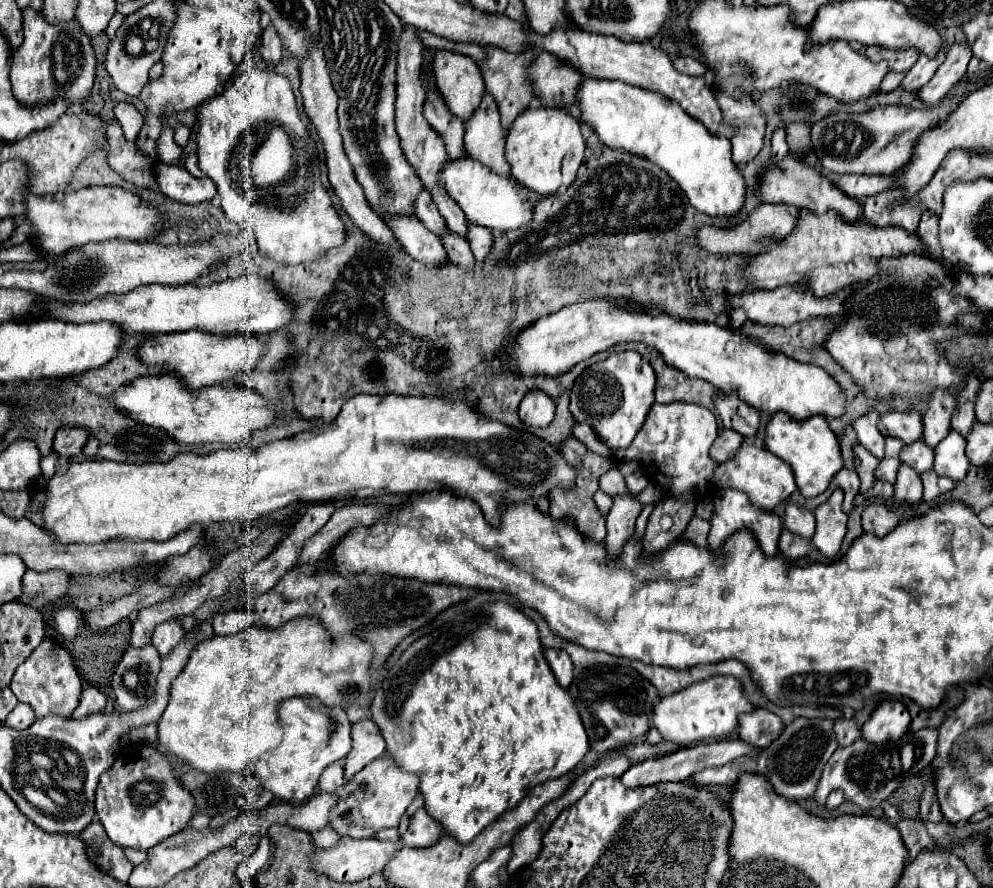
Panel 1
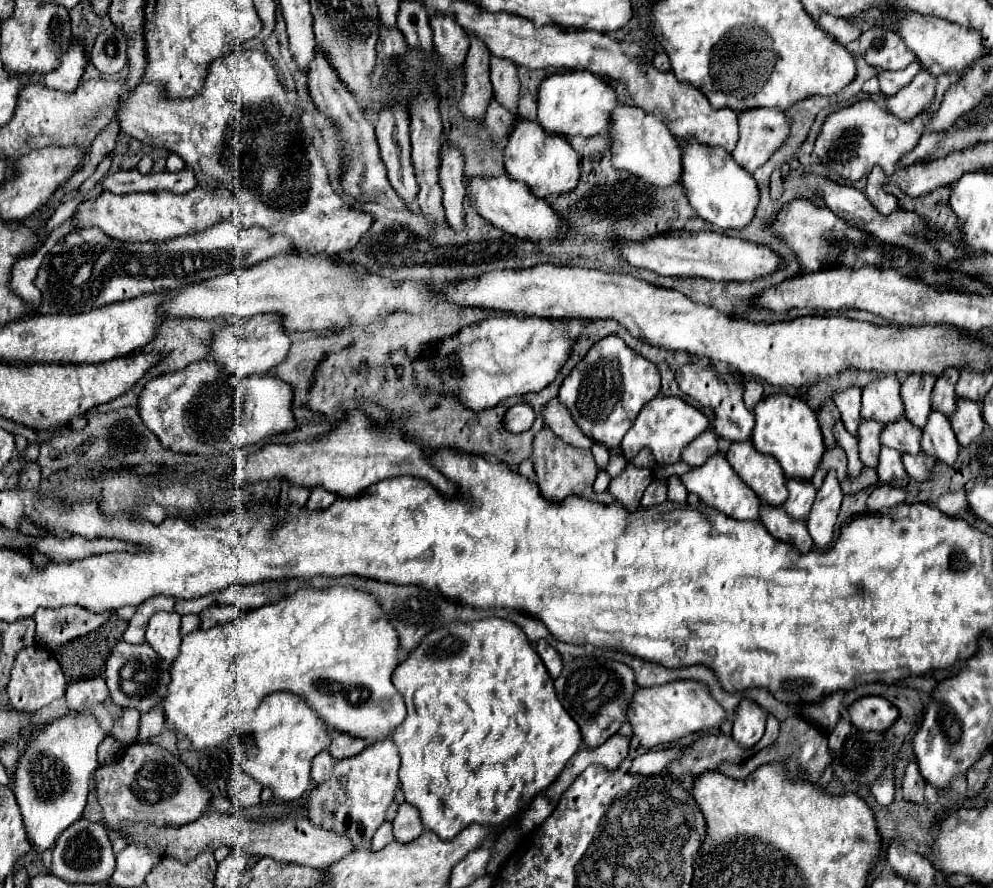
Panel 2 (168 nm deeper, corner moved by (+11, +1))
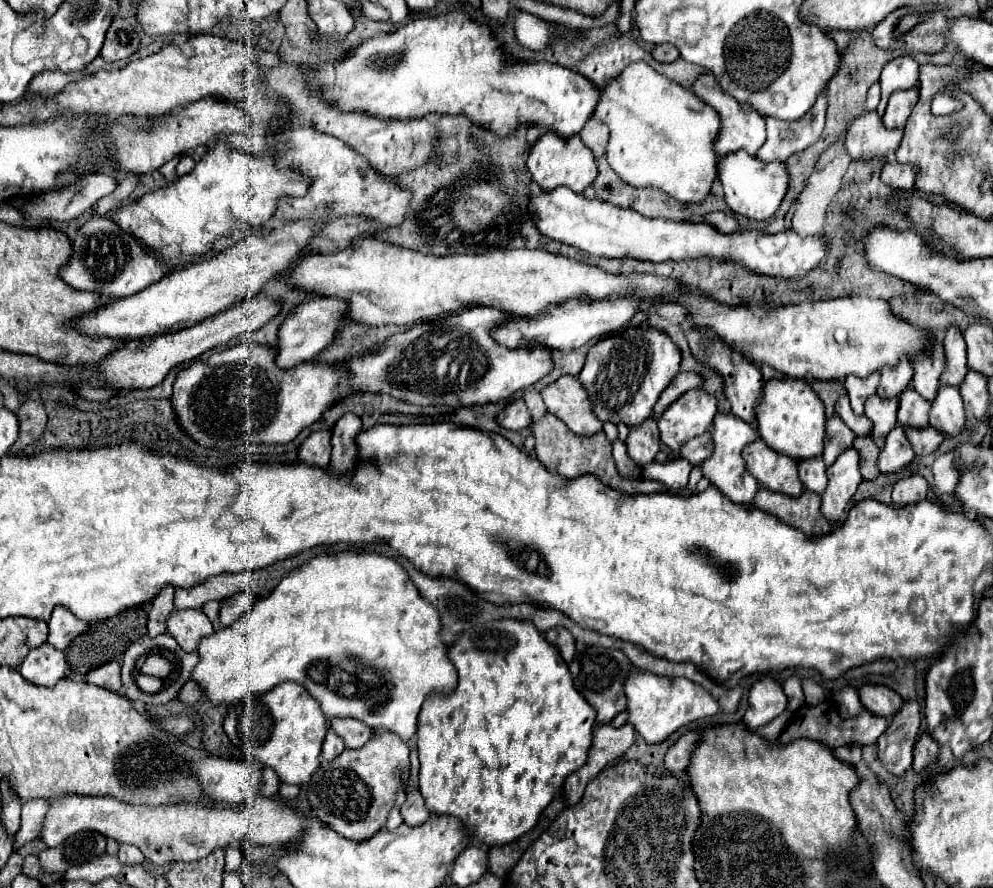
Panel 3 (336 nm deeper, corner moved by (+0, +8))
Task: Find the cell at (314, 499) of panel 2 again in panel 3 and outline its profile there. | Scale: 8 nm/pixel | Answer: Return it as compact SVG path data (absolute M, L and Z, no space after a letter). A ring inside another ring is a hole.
M347 412L345 416L341 416L341 420L335 424L333 428L333 454L331 454L331 464L333 468L339 472L353 468L355 464L355 456L357 456L357 448L355 448L355 436L359 434L359 430L363 428L361 418L353 412Z

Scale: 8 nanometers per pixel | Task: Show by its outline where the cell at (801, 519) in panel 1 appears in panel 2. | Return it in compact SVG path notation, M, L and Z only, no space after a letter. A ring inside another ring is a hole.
M788 479L788 499L784 501L782 509L786 511L786 515L790 519L806 519L810 509L812 509L812 501L814 501L814 495L816 495L816 489L812 487L810 481L802 483L802 481L796 481L796 479Z

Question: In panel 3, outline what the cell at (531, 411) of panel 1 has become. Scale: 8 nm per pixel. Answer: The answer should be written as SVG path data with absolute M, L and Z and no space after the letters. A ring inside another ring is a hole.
M515 400L513 404L507 404L495 416L495 420L507 430L521 430L521 428L527 428L531 424L531 414L529 414L523 400Z

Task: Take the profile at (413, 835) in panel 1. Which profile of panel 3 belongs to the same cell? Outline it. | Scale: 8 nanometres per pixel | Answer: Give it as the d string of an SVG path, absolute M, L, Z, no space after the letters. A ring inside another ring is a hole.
M413 788L407 792L407 800L401 806L401 816L403 816L405 824L409 824L409 826L423 824L429 818L429 810L425 806L425 800L423 800L419 788Z

